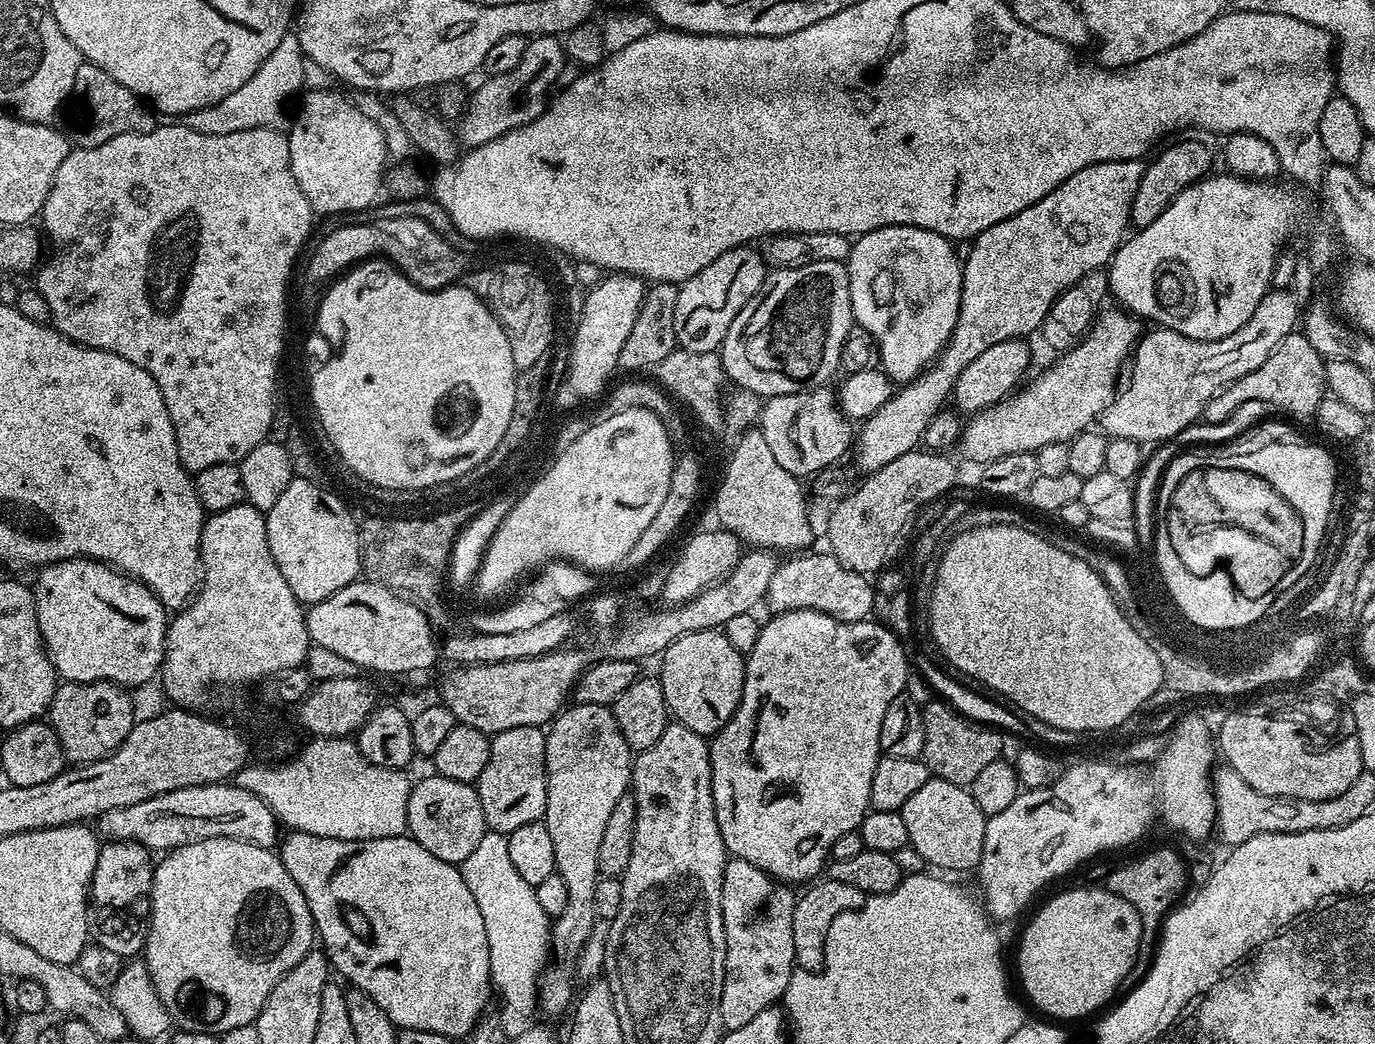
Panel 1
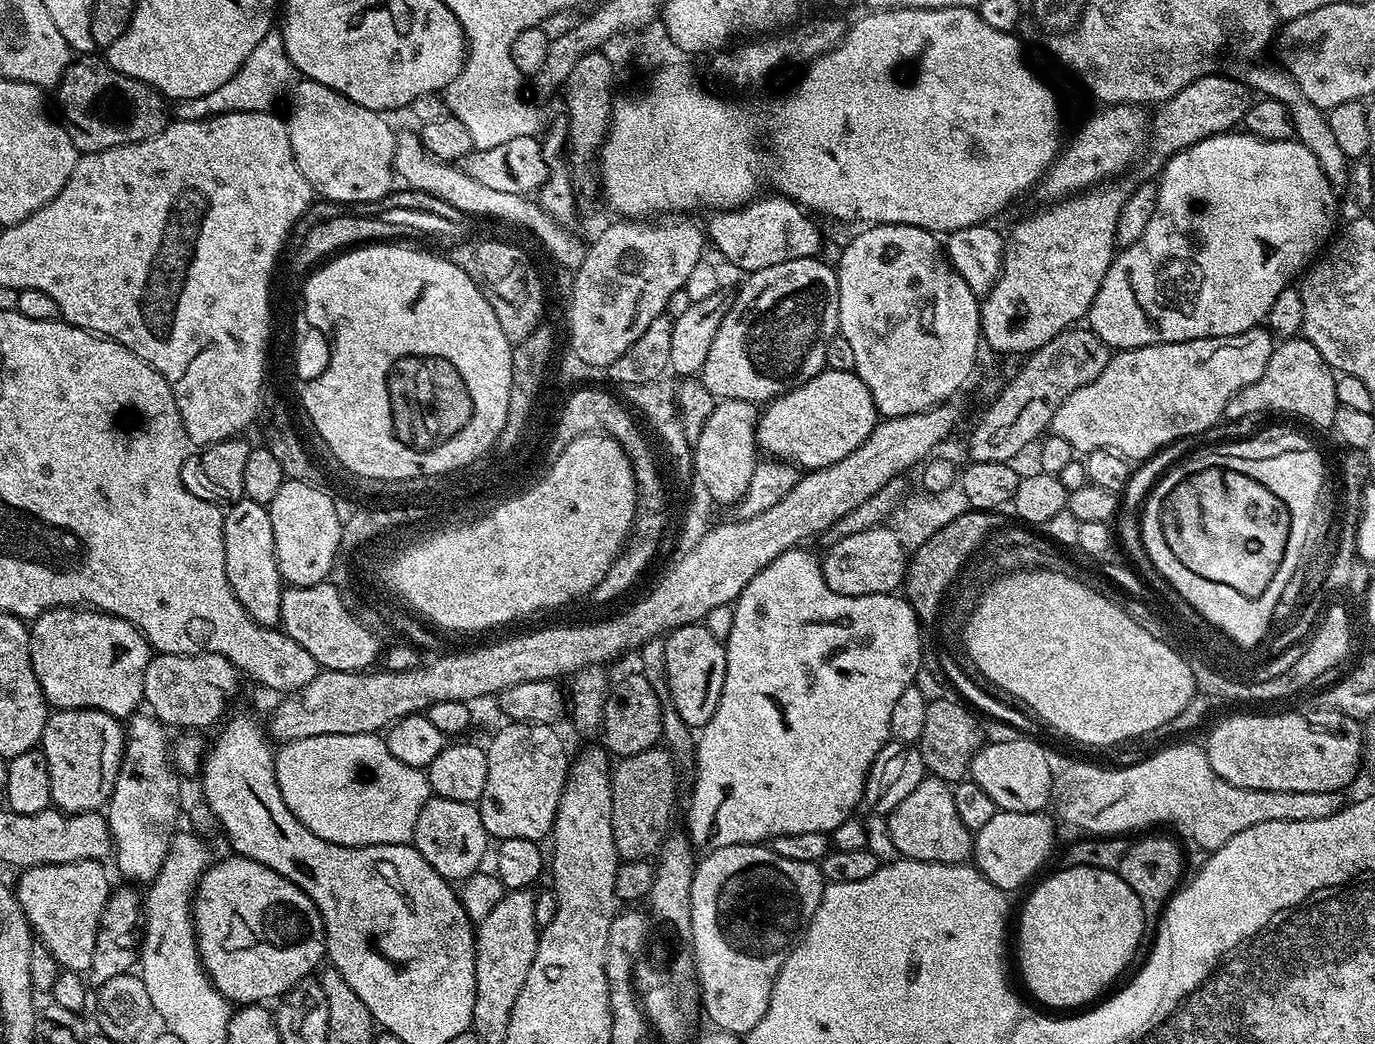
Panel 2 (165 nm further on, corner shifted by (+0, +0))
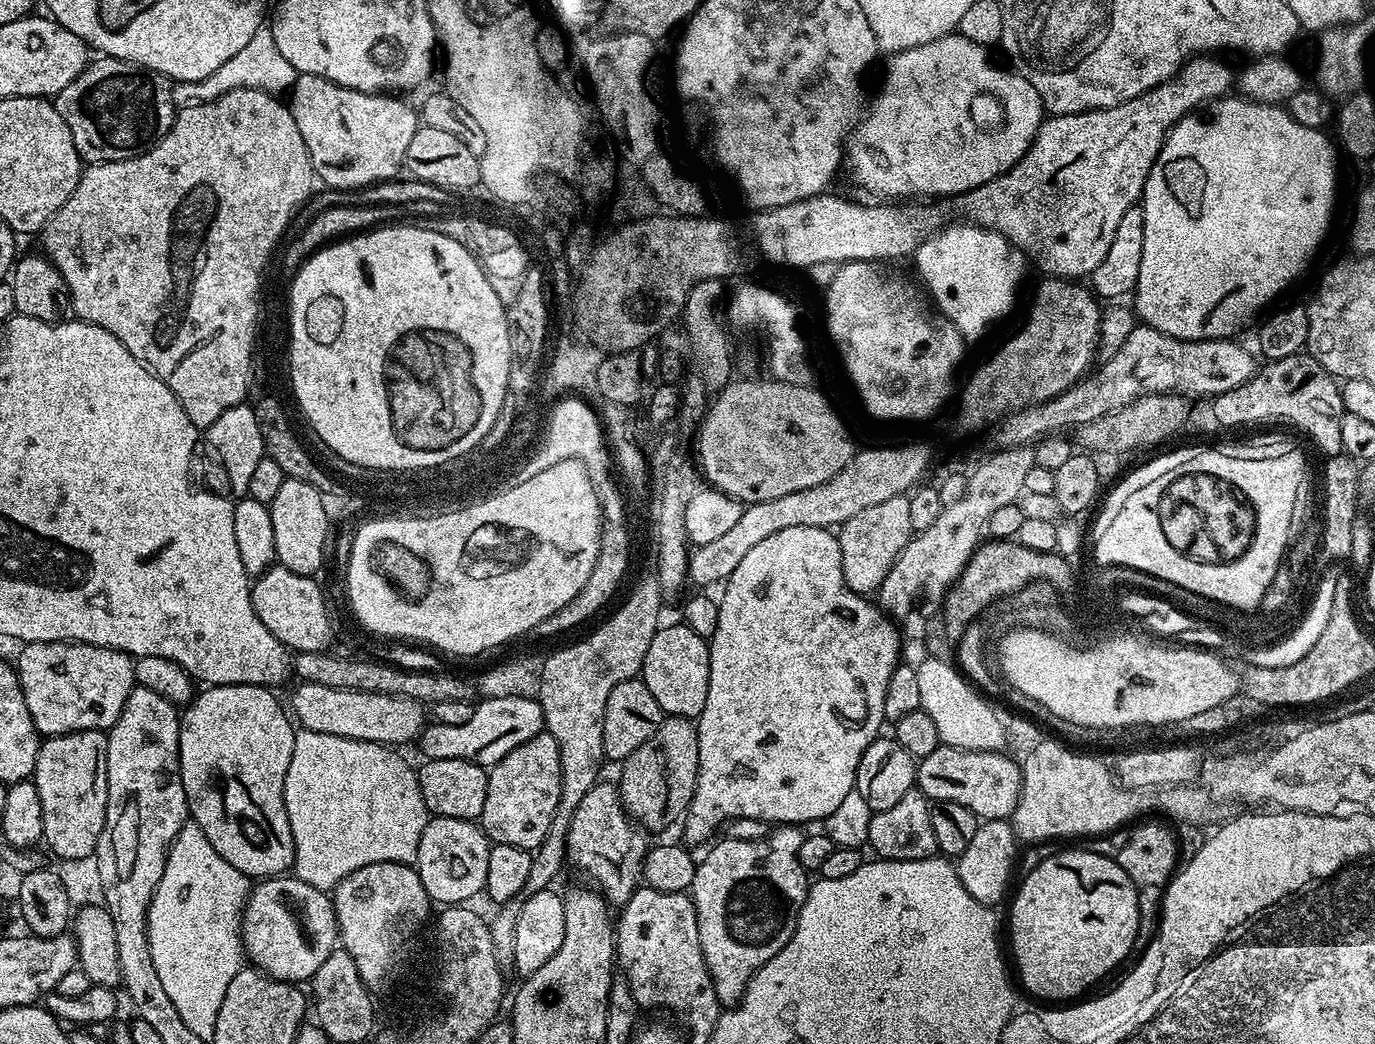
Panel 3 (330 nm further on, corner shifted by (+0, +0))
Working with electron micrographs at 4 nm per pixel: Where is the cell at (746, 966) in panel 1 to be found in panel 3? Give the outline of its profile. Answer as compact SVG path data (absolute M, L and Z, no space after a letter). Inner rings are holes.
M780 826L762 840L717 839L707 849L709 852L705 854L704 861L701 859L696 865L690 895L698 914L702 954L721 1005L739 1004L752 981L752 975L766 966L766 962L770 962L770 958L774 958L774 954L781 952L786 942L792 940L798 914L808 898L810 887L809 873L805 872L796 857L804 838L805 833L799 827Z

